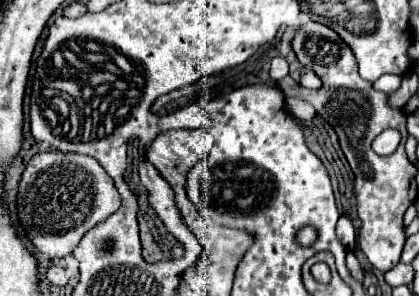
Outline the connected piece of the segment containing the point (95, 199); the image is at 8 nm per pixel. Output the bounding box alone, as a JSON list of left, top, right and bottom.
[18,151,120,259]

